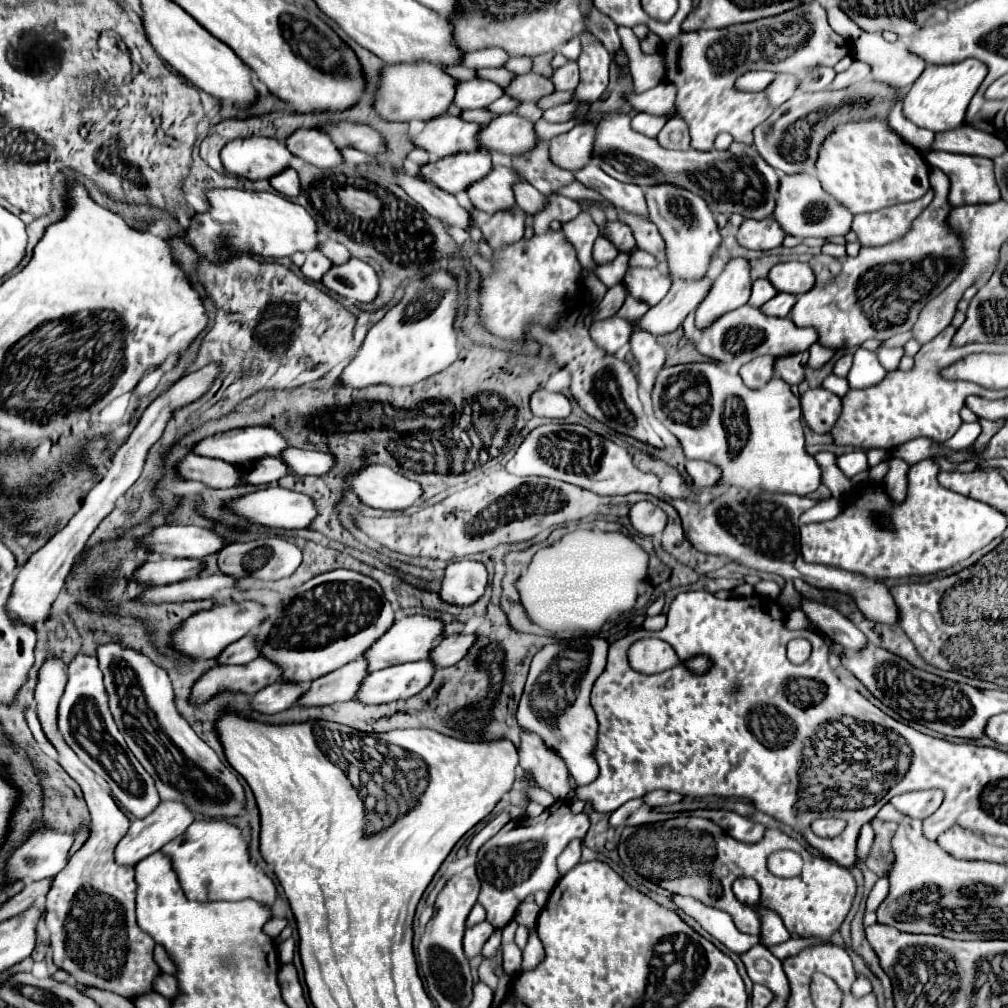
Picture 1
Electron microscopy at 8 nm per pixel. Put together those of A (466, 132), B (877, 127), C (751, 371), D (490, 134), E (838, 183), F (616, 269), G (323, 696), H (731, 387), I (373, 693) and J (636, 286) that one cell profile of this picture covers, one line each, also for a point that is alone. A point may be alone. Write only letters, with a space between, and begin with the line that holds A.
A
B E
C
D
F
G
H
I
J

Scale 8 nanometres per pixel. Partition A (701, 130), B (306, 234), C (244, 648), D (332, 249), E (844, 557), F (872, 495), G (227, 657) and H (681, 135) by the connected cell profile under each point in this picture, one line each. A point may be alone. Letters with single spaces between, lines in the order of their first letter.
A
B
C G
D
E F
H

